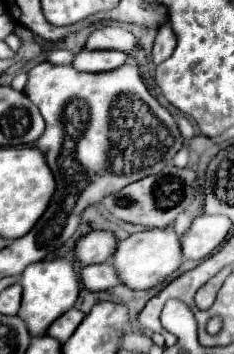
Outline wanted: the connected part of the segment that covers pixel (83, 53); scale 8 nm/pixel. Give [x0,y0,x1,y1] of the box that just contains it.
[72,48,128,72]

